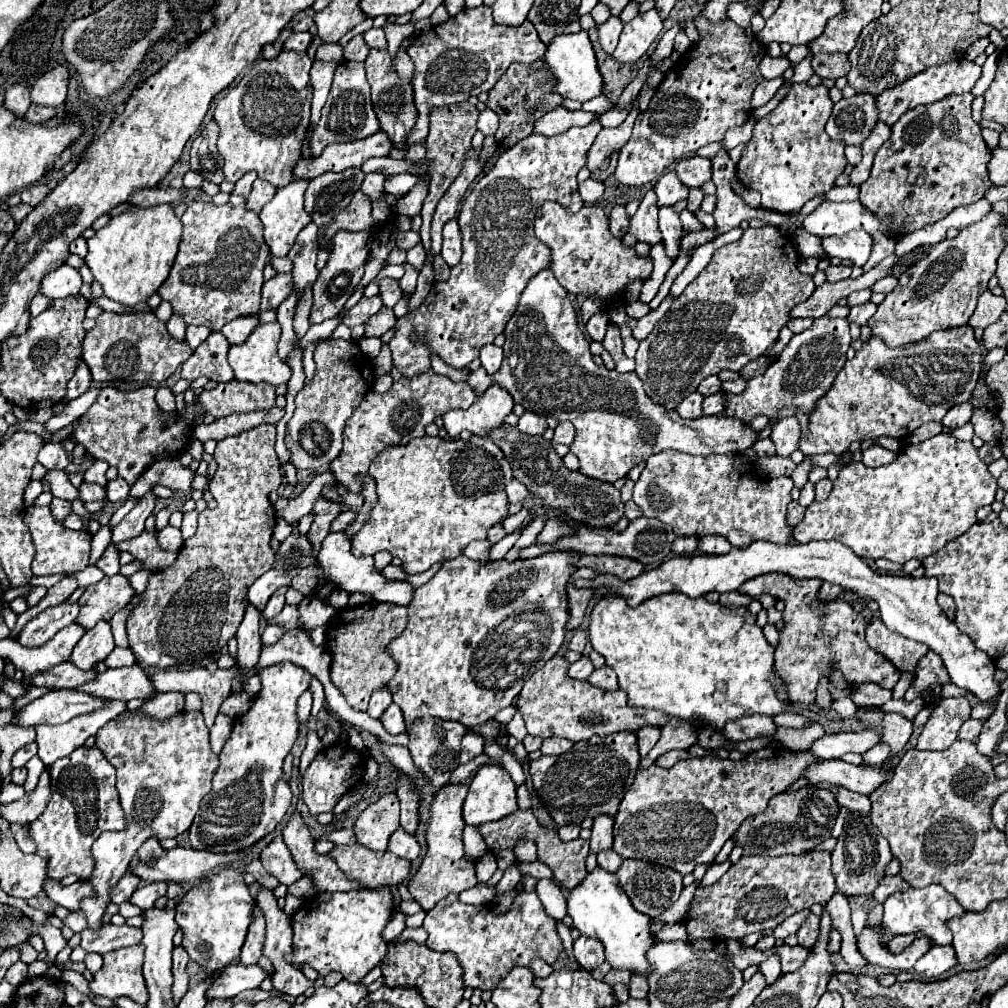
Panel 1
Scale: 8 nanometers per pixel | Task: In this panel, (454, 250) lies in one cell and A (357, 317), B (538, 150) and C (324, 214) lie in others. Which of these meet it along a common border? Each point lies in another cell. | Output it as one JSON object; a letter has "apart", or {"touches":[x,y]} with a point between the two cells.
{"A":"apart","B":{"touches":[461,241]},"C":"apart"}

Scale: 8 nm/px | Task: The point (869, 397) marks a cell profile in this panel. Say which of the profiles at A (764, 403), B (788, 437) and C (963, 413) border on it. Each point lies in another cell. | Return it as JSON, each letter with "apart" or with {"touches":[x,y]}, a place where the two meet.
{"A":{"touches":[829,388]},"B":{"touches":[799,440]},"C":{"touches":[953,406]}}

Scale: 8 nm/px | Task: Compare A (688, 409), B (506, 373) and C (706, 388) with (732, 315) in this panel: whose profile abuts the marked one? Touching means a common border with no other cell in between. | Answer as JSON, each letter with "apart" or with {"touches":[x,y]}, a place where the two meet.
{"A":{"touches":[684,398]},"B":{"touches":[649,396]},"C":{"touches":[705,378]}}

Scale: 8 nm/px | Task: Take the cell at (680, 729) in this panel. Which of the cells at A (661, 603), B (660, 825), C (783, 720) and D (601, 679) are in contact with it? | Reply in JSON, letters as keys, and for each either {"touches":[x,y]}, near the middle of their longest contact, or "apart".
{"A":{"touches":[686,720]},"B":{"touches":[646,767]},"C":"apart","D":"apart"}

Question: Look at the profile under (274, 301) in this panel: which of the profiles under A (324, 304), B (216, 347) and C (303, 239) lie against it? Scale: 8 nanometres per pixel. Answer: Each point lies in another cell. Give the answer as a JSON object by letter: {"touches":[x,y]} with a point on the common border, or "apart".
{"A":"apart","B":"apart","C":{"touches":[292,280]}}

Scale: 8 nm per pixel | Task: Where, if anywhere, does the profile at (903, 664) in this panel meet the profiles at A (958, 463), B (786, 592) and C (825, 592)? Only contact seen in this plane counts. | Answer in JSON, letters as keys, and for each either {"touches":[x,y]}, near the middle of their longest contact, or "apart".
{"A":"apart","B":{"touches":[879,652]},"C":"apart"}

